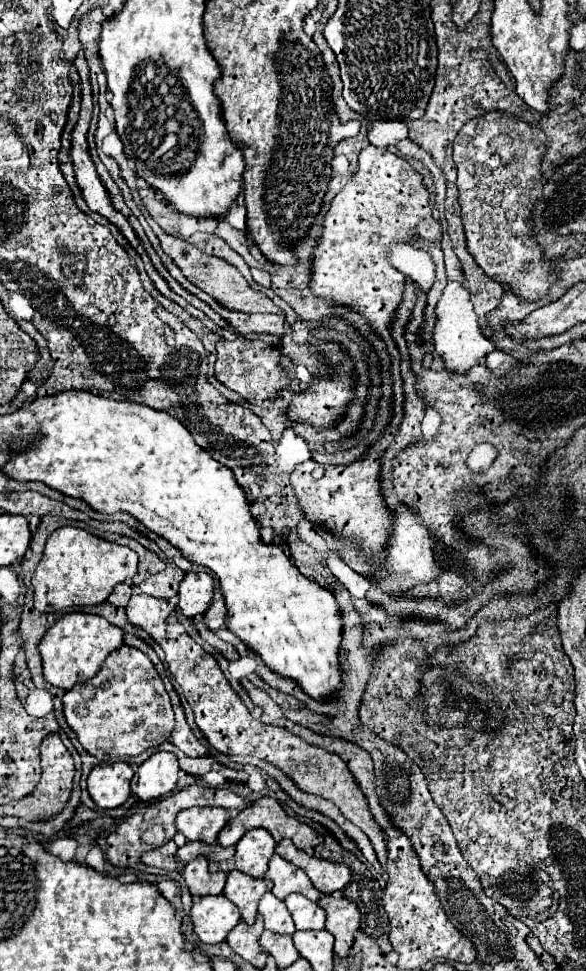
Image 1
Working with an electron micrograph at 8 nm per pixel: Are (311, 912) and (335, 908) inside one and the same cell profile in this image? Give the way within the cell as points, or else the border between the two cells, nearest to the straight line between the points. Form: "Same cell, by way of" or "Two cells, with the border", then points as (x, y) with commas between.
Two cells, with the border (317, 902), (326, 911), (327, 914), (325, 929)

